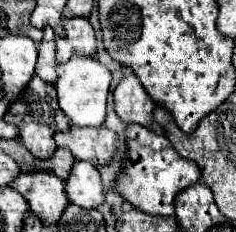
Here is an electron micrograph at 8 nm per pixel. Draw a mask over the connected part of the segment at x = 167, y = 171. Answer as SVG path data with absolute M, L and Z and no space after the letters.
M143 125L127 127L127 147L129 147L129 161L125 163L123 173L115 181L115 191L119 191L123 199L127 199L133 207L145 213L173 215L175 195L201 179L197 163L183 159L177 151L173 151L171 141L165 135L151 133Z

